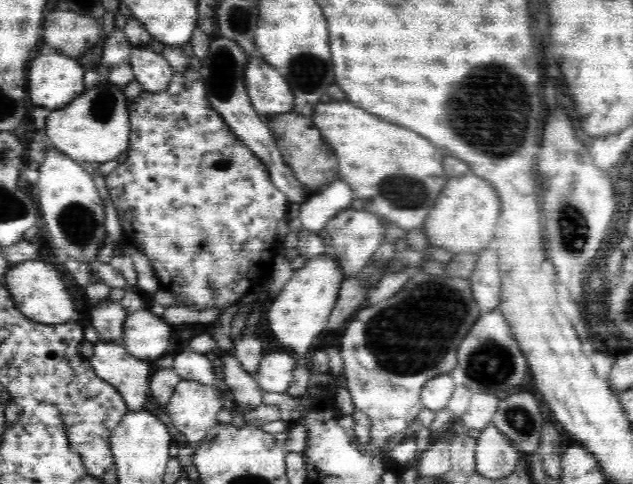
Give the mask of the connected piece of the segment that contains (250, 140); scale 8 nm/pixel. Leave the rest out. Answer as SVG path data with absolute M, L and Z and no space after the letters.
M214 39L210 43L208 55L202 59L202 67L199 69L205 83L206 95L210 97L208 101L214 105L213 109L225 119L226 125L235 133L236 137L262 160L263 165L270 171L272 185L286 194L291 202L302 203L304 198L310 196L304 191L305 188L297 180L297 176L293 174L292 168L285 162L280 148L277 147L276 139L272 135L272 128L268 127L264 116L254 110L246 91L243 81L246 63L247 55L238 43L234 43L230 39Z

